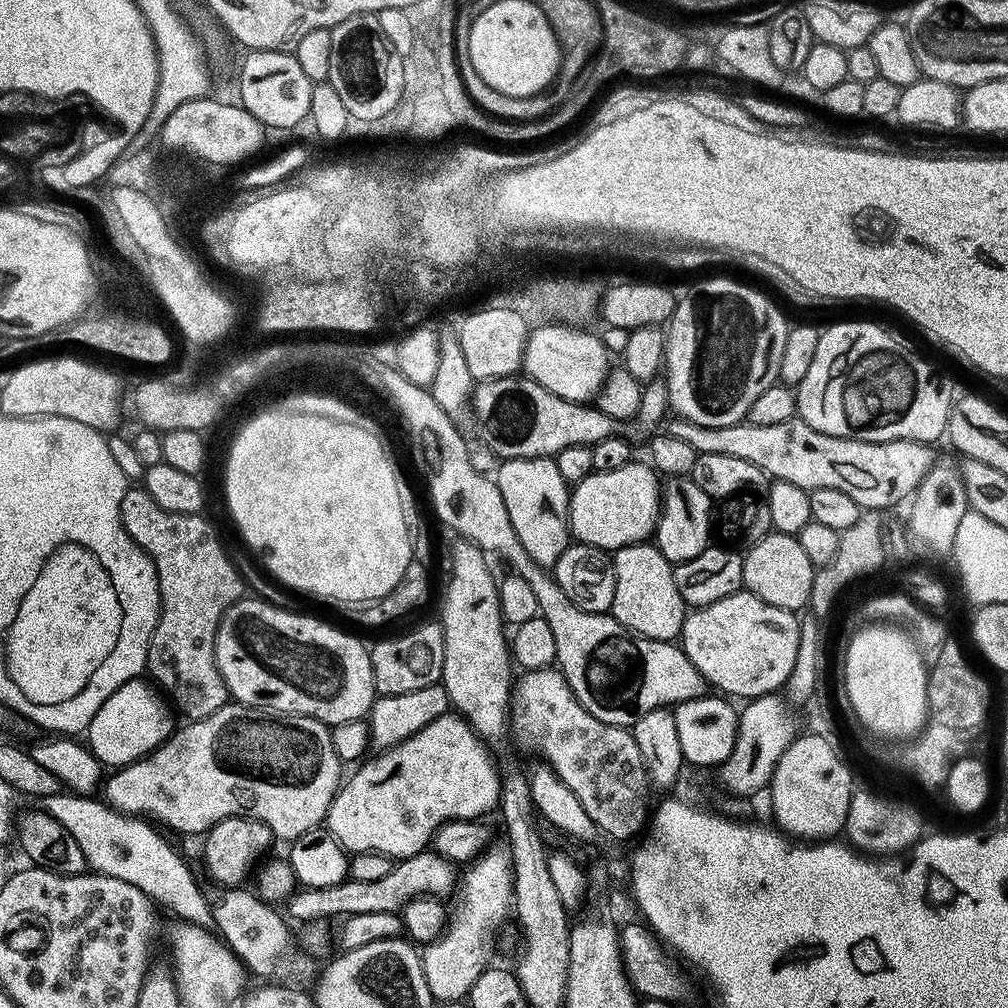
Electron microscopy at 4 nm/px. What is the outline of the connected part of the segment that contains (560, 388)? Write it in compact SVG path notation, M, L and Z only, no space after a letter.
M556 322L560 324L544 324L541 328L533 327L528 334L528 341L526 342L526 350L524 351L524 363L522 365L523 371L531 378L537 380L542 386L546 386L546 390L550 390L554 394L558 394L558 398L566 398L567 400L579 400L581 402L592 402L599 397L600 389L604 387L604 381L608 378L610 371L610 363L608 364L608 348L595 336L592 332L583 332L580 328L567 328L564 322Z

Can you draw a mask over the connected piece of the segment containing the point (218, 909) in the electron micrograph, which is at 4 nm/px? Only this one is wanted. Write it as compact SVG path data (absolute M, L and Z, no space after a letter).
M225 887L220 890L215 897L211 897L212 905L212 924L215 931L218 933L221 940L231 948L232 953L243 961L247 971L252 972L256 976L261 976L259 979L264 982L304 982L308 975L311 974L312 968L308 964L303 964L300 960L290 960L292 954L292 934L288 930L289 921L283 915L279 916L275 912L271 903L260 899L255 891L249 890L247 887Z

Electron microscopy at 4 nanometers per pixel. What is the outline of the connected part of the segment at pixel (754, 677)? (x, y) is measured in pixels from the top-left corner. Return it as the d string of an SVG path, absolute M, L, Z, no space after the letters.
M741 590L705 608L691 609L684 618L682 647L705 685L713 684L717 693L732 698L755 698L785 687L794 669L799 634L797 613L770 606L754 593Z

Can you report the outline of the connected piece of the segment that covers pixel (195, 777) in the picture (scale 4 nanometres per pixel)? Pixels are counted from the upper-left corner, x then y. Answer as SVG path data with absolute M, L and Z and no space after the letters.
M235 702L226 703L218 710L214 710L214 714L210 714L201 720L185 723L185 725L185 728L177 727L163 744L160 744L153 752L148 753L144 759L136 760L132 764L125 764L123 768L115 769L111 773L113 776L110 777L111 775L109 775L103 781L102 793L104 792L105 796L103 796L103 799L109 808L115 808L117 812L127 814L133 818L147 818L157 825L169 824L176 832L200 832L200 834L207 833L216 823L220 823L224 819L232 819L235 816L248 817L265 823L277 841L285 840L285 842L294 841L302 834L306 834L306 830L321 827L325 823L332 800L336 793L340 791L342 783L342 775L340 776L342 761L338 758L338 754L334 754L329 725L309 716L269 714L263 708L247 708L245 704Z

